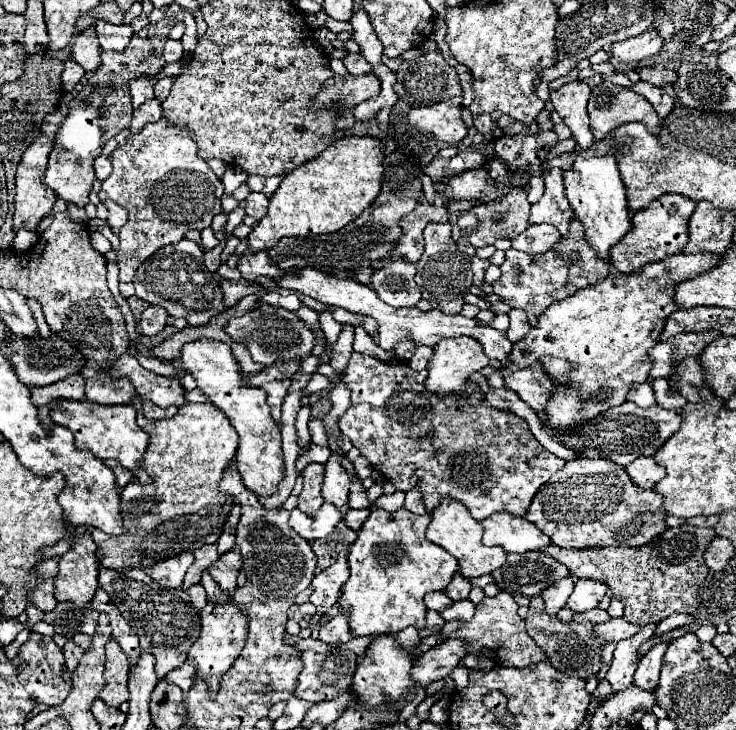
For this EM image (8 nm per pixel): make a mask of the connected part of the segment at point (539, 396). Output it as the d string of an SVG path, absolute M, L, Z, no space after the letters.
M530 366L520 370L518 374L506 376L504 378L506 388L514 390L538 416L542 422L546 422L546 400L548 394L552 392L552 380L544 374L544 368L540 366Z

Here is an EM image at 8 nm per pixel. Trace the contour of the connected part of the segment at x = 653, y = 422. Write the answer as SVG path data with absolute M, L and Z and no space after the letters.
M624 402L616 408L610 408L602 412L596 418L596 424L582 424L576 434L572 432L558 432L556 440L566 444L568 448L580 452L584 458L608 458L620 466L628 466L632 460L640 456L652 456L656 454L662 444L678 432L682 426L682 416L676 410L666 410L658 404L650 408L640 408L632 402Z

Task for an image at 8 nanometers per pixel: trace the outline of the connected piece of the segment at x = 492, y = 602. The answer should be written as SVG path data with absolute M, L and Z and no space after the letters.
M500 592L492 598L486 596L480 604L476 604L476 612L470 622L446 622L438 634L446 640L462 640L466 644L466 654L490 658L498 666L526 668L546 660L544 650L540 650L540 646L536 646L536 642L526 634L524 620L518 616L518 606L508 592Z

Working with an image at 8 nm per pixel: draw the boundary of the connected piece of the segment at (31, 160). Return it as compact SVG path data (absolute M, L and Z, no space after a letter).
M66 94L58 106L56 112L48 114L42 122L42 130L40 134L36 136L36 140L30 144L30 148L24 152L20 164L18 164L18 170L16 170L16 196L14 196L14 232L18 232L20 228L26 228L30 232L36 232L38 224L42 222L44 216L48 216L52 212L52 206L56 202L56 194L44 186L42 178L44 178L44 172L46 172L46 162L48 162L48 154L52 152L52 146L54 146L54 138L58 134L58 128L62 124L62 120L68 116L68 104L72 100L72 94Z

